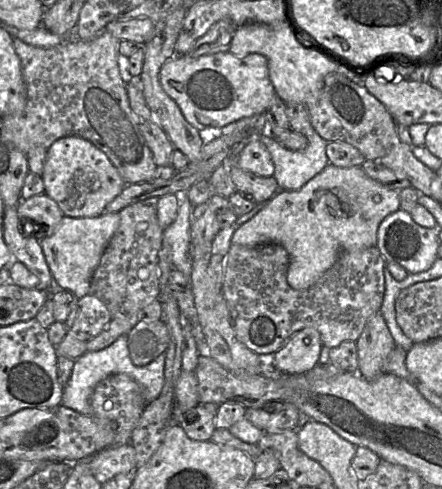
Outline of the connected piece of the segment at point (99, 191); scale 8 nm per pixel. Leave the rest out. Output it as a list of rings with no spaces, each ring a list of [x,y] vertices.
[[[78,136],[62,137],[47,149],[41,177],[44,193],[57,203],[63,215],[73,218],[101,215],[126,185],[107,155]]]

